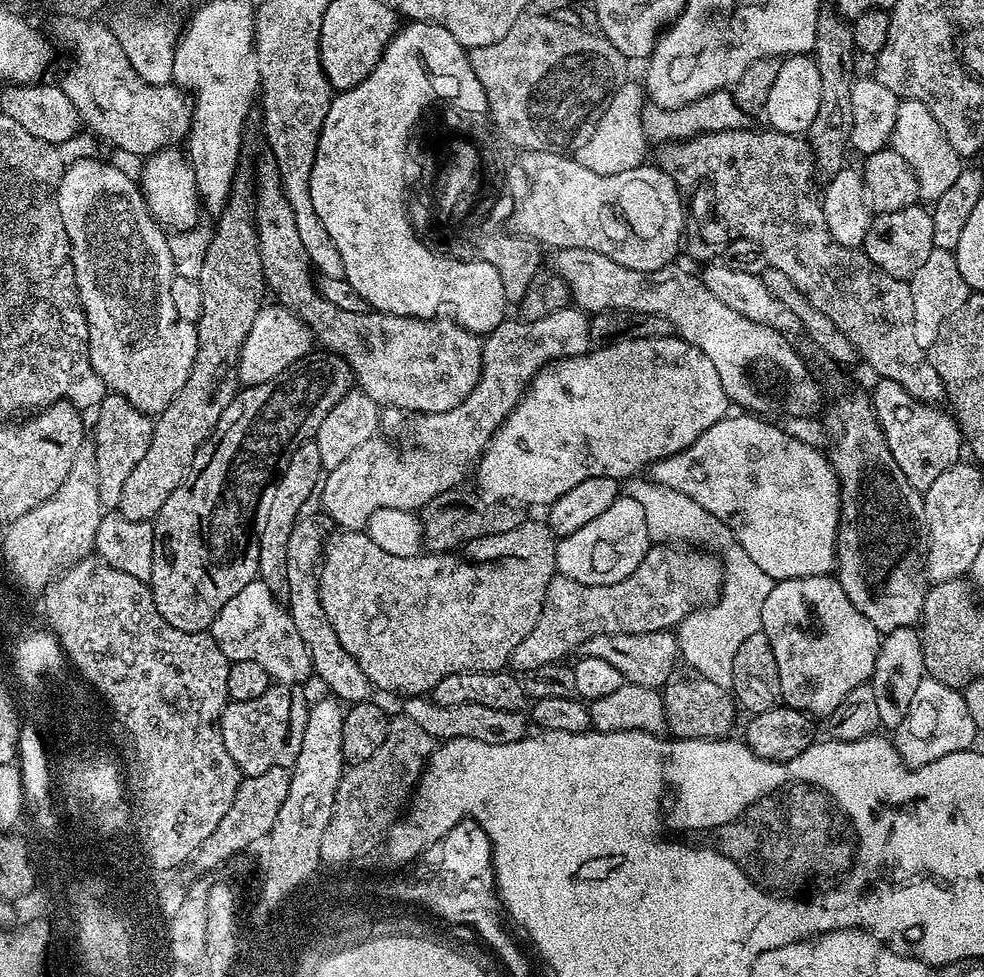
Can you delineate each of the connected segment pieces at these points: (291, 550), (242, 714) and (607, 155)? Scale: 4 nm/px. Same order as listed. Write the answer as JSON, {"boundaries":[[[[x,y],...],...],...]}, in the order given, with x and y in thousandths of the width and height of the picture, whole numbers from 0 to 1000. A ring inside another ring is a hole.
{"boundaries":[[[[306,530],[302,532],[295,547],[295,555],[291,555],[291,583],[287,594],[293,601],[291,624],[307,649],[307,657],[311,657],[311,665],[315,665],[317,686],[320,695],[325,695],[334,704],[336,711],[351,722],[366,721],[379,711],[378,699],[368,690],[368,682],[352,669],[352,661],[343,657],[343,649],[339,649],[339,641],[335,641],[335,633],[331,633],[331,624],[327,624],[325,615],[325,574],[329,567],[331,549],[325,546],[325,540],[317,532]]],[[[277,699],[268,710],[253,716],[238,716],[228,724],[224,736],[226,759],[230,759],[230,768],[234,768],[234,776],[243,784],[249,795],[270,792],[275,786],[296,787],[303,776],[303,768],[307,768],[307,751],[311,751],[311,735],[315,724],[315,716],[309,713],[310,705],[296,700]]],[[[631,85],[613,107],[608,122],[605,124],[600,141],[592,151],[588,153],[588,163],[593,165],[600,174],[608,178],[628,178],[637,172],[646,172],[655,167],[654,155],[661,150],[661,144],[654,137],[652,117],[657,110],[657,100],[649,85]],[[614,115],[614,116],[613,116]],[[607,126],[607,127],[606,127]]]]}

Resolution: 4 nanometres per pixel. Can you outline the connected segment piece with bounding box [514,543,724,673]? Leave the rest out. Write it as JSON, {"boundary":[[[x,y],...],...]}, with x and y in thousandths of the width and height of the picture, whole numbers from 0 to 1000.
{"boundary":[[[664,556],[644,583],[644,588],[632,592],[632,596],[596,600],[591,596],[583,596],[583,592],[566,588],[559,596],[557,611],[543,645],[539,645],[535,653],[530,653],[526,665],[522,668],[522,680],[528,683],[529,689],[547,686],[547,682],[552,680],[572,677],[577,673],[573,671],[579,670],[584,663],[585,666],[592,664],[593,658],[600,653],[608,653],[608,649],[657,649],[686,644],[702,626],[727,616],[735,599],[736,579],[731,569],[712,567],[706,560],[697,557]]]}

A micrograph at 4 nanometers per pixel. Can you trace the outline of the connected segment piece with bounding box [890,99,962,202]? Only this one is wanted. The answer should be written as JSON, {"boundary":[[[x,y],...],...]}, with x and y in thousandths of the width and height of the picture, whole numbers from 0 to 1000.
{"boundary":[[[915,102],[913,115],[909,121],[904,149],[910,156],[917,158],[925,174],[929,174],[936,206],[949,207],[957,203],[957,199],[961,199],[963,191],[974,183],[974,178],[978,175],[977,160],[970,154],[970,149],[965,149],[949,117],[945,117],[945,113],[932,102]]]}

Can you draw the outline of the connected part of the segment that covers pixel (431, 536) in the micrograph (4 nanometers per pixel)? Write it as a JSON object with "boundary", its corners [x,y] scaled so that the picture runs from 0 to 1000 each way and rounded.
{"boundary":[[[450,504],[426,521],[429,557],[435,565],[462,565],[478,553],[522,542],[535,530],[534,525],[528,525],[532,523],[519,514],[492,514],[489,520],[483,520],[467,512],[459,513],[459,510],[459,504]]]}

